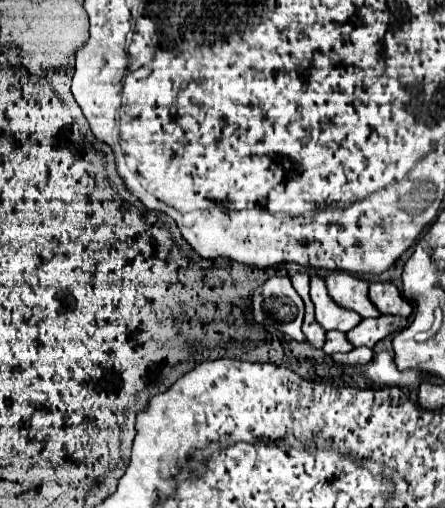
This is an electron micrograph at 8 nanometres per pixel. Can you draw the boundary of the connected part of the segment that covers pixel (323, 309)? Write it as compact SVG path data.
M322 276L310 278L310 296L316 306L316 320L324 330L348 332L360 324L360 316L348 308L338 306L326 292L326 280Z

